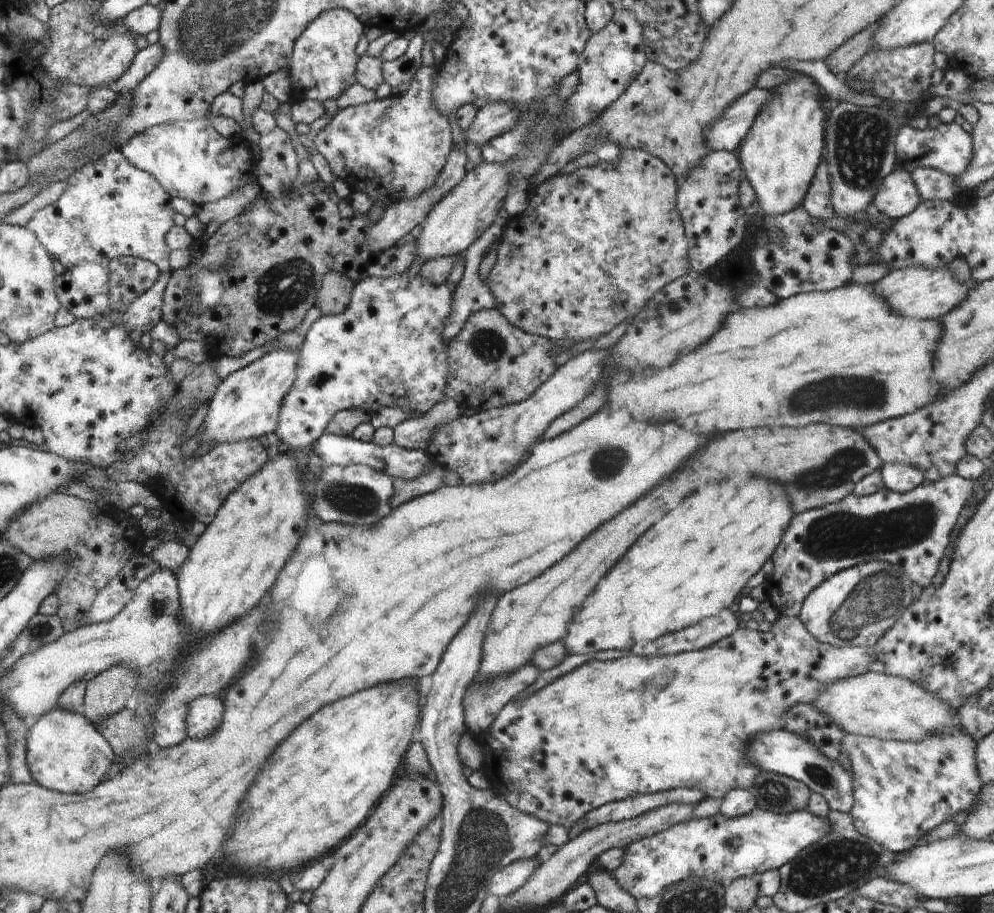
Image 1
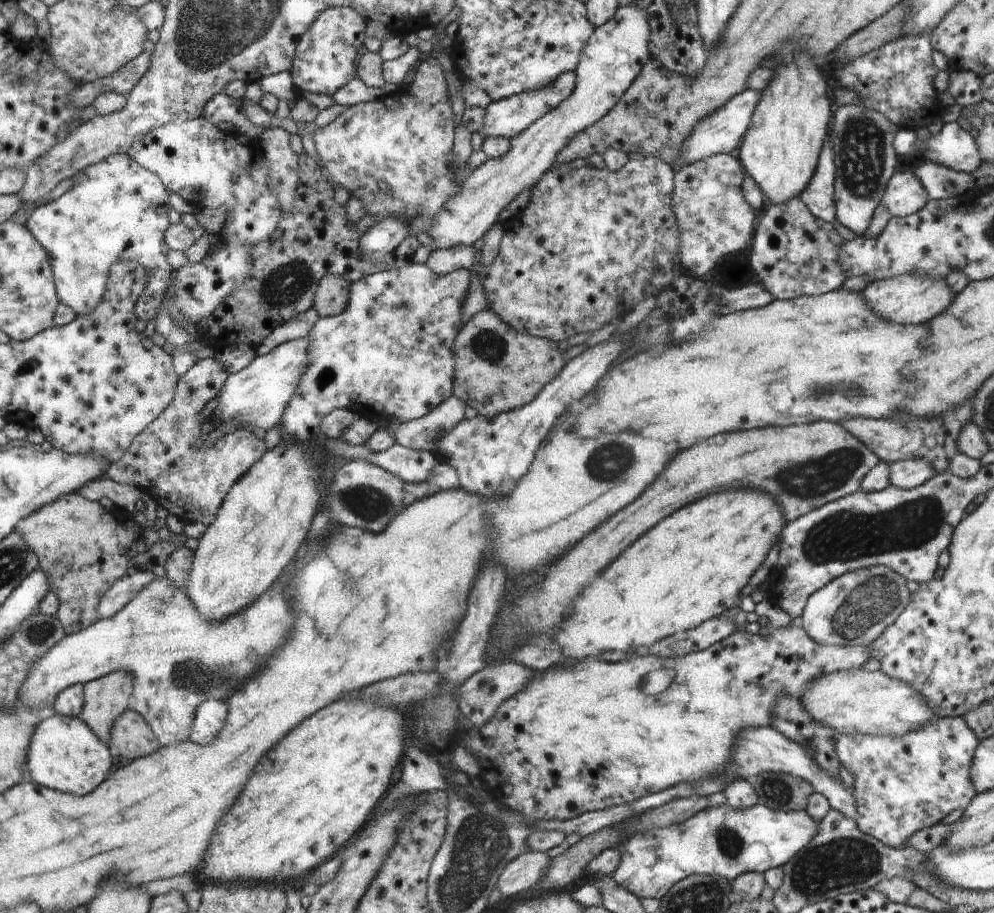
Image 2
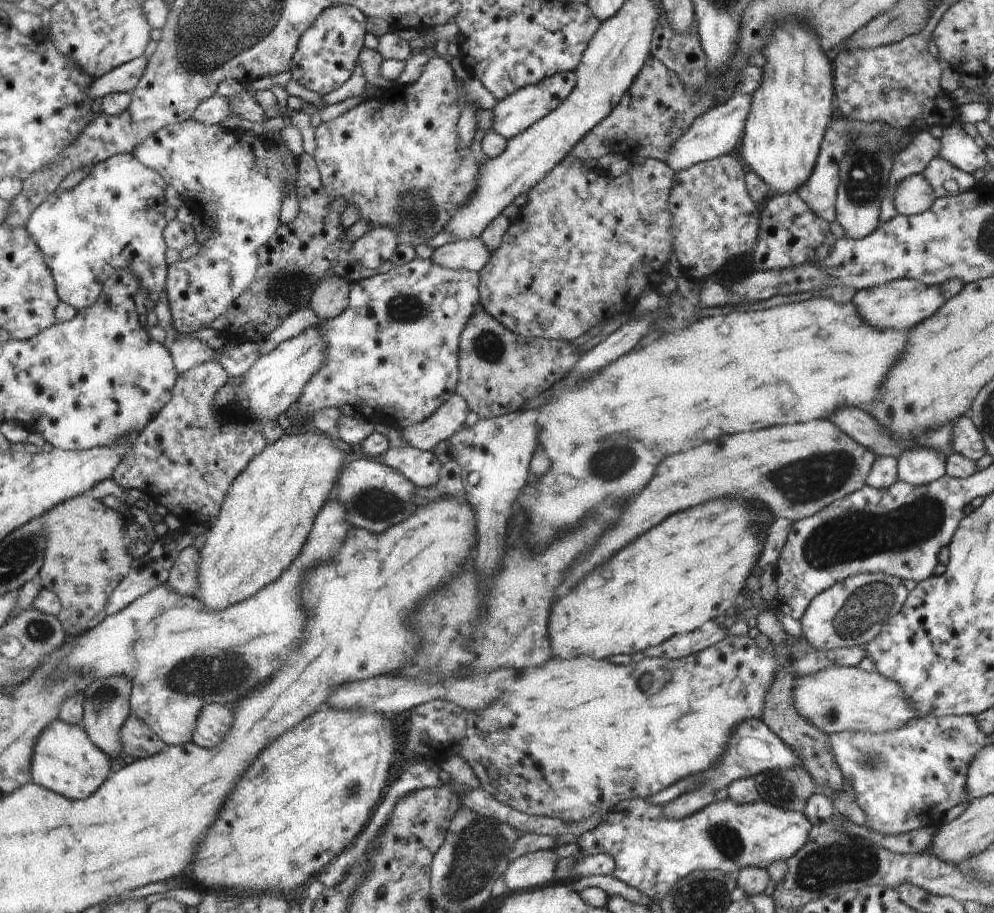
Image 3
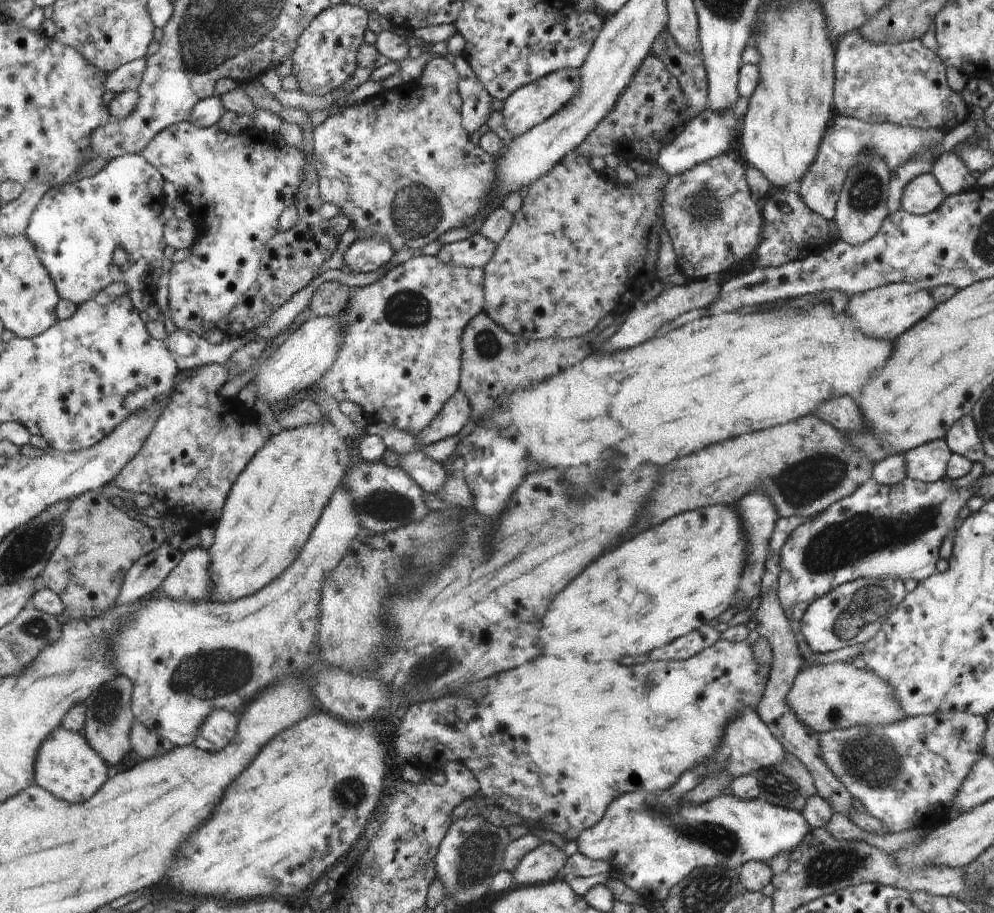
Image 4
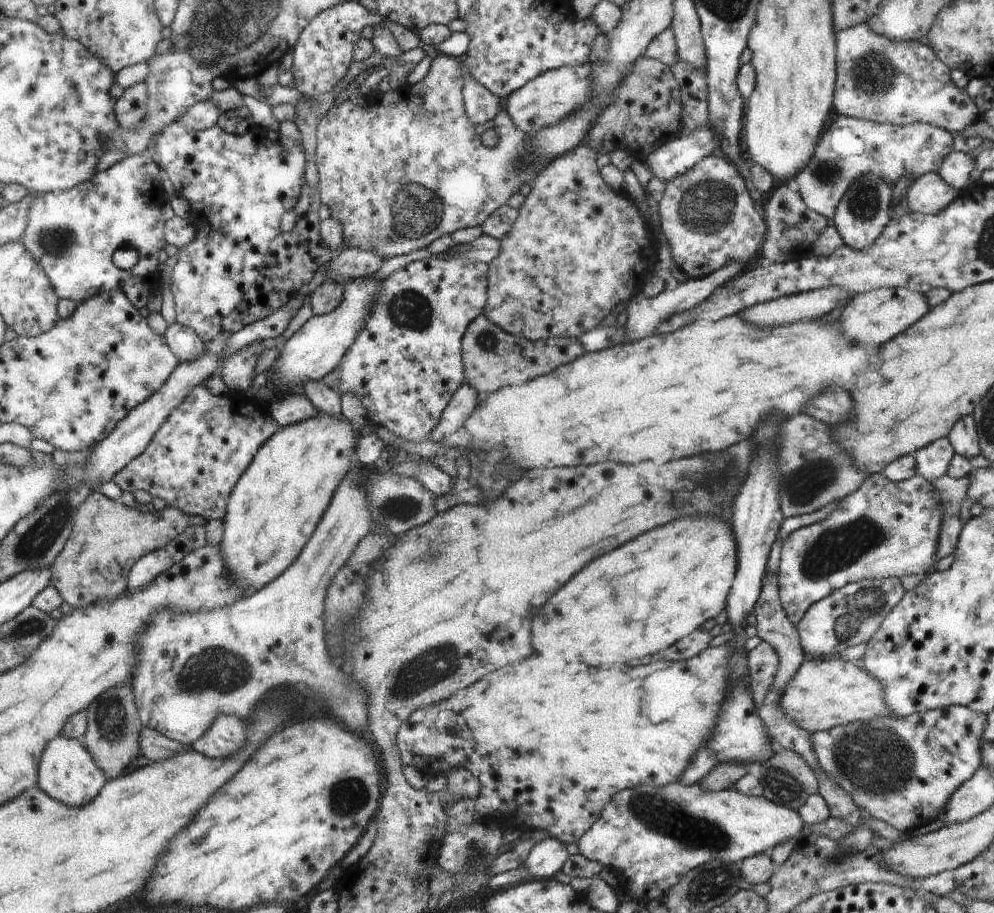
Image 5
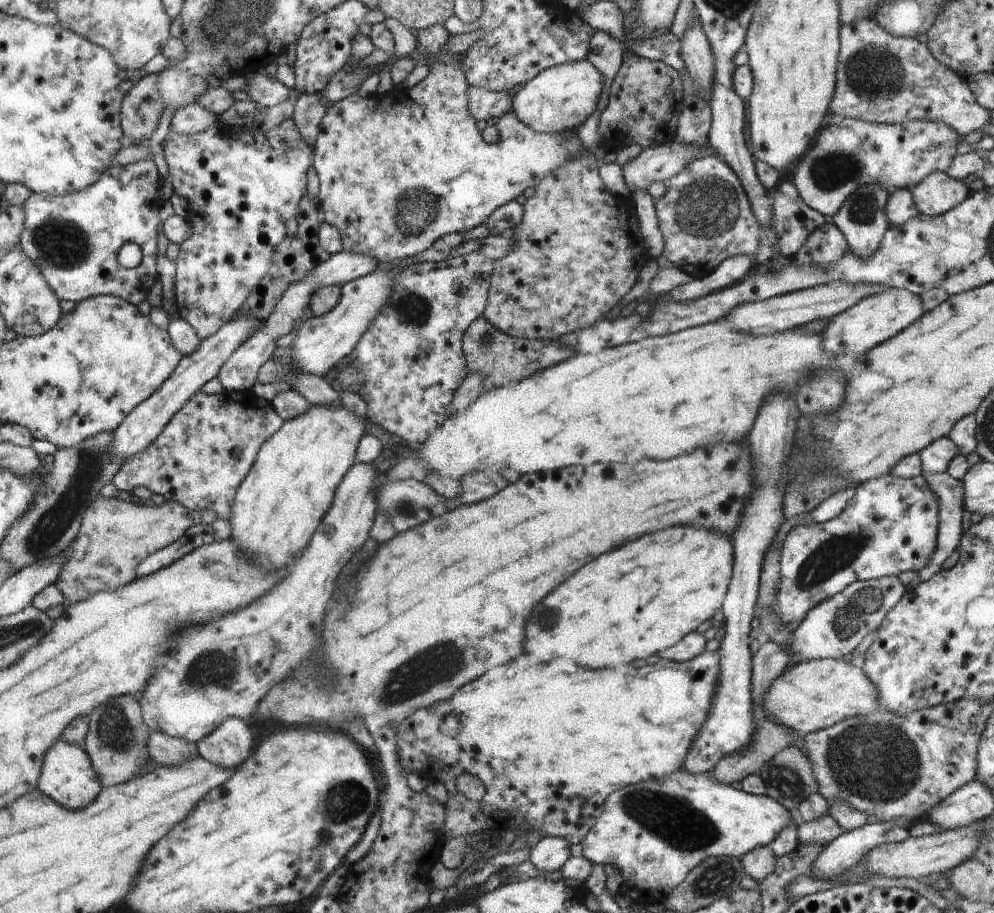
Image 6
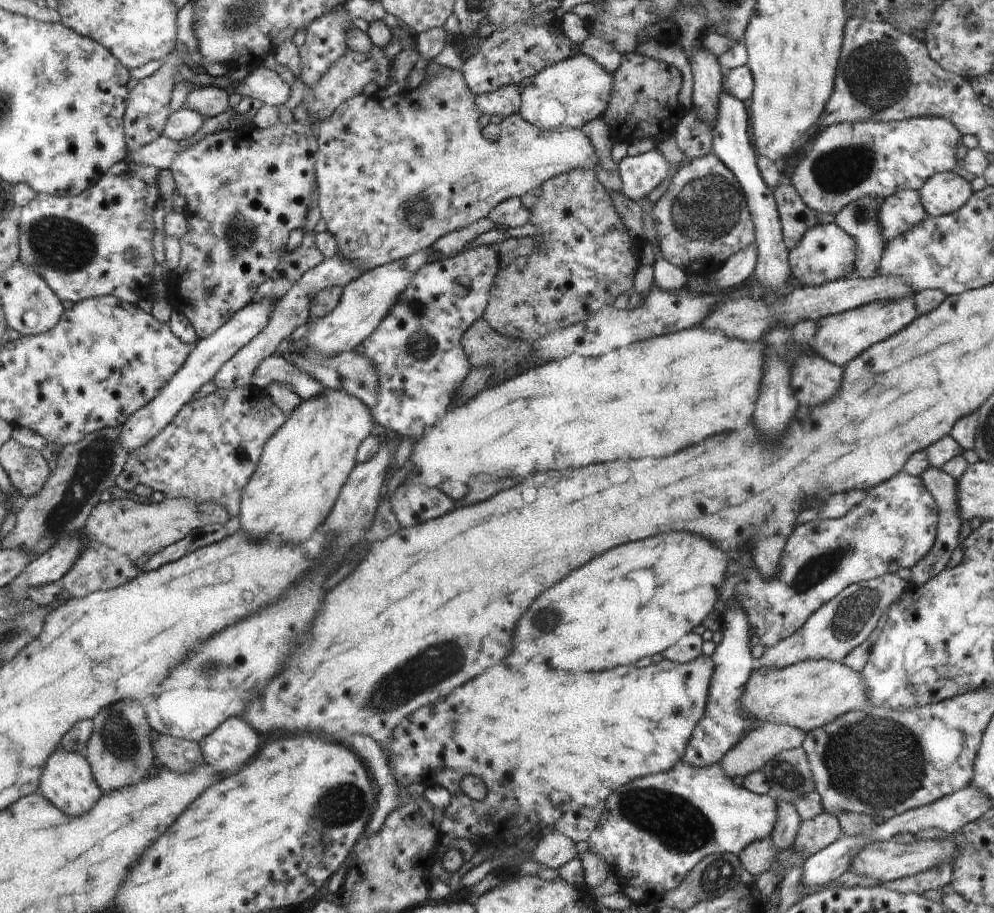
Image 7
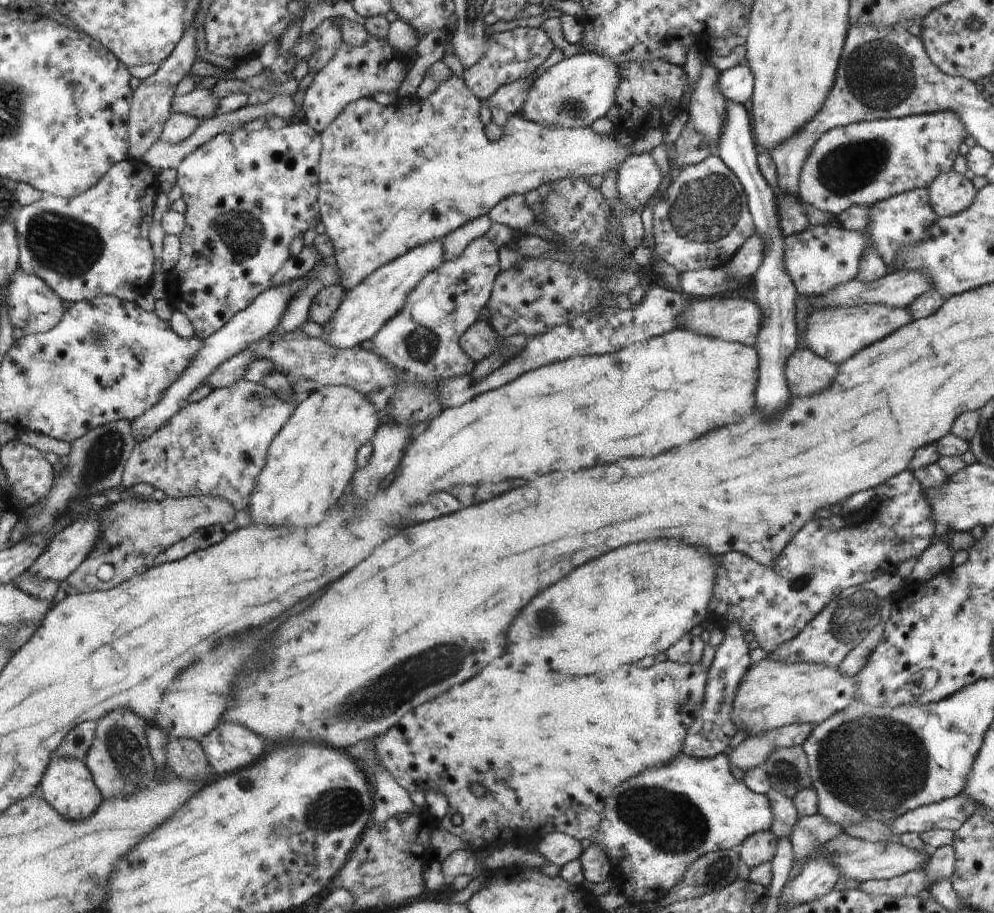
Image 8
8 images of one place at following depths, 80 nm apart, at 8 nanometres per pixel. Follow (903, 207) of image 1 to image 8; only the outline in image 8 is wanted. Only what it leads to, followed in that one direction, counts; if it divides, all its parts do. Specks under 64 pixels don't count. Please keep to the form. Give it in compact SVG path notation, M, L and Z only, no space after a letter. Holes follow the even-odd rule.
M942 173L928 188L930 202L939 217L952 216L969 209L977 190L961 173Z

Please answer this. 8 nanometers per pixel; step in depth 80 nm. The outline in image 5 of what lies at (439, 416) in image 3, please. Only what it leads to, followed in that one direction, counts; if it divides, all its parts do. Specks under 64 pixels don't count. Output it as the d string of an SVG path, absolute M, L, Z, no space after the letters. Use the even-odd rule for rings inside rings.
M465 384L457 390L456 395L449 403L449 407L441 415L438 427L430 436L431 441L440 441L444 436L452 434L462 428L470 414L477 408L476 390Z

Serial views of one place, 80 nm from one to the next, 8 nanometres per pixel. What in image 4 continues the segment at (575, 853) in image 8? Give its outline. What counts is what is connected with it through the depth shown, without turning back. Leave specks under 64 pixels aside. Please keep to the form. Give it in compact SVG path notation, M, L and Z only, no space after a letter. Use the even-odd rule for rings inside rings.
M542 843L524 856L512 872L514 884L536 886L560 878L561 871L568 864L562 849L551 843Z

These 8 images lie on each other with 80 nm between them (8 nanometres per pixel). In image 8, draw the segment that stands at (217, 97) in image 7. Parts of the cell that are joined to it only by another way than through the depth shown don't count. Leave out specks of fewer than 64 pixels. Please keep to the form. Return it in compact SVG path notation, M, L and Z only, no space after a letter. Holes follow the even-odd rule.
M197 88L182 96L175 96L171 104L171 112L202 119L210 117L217 107L217 102L212 91Z

